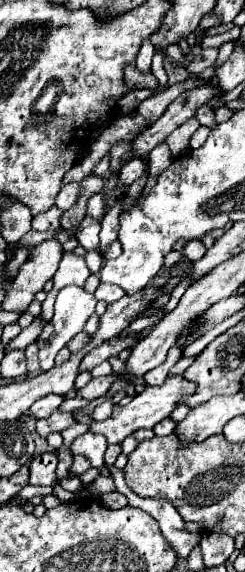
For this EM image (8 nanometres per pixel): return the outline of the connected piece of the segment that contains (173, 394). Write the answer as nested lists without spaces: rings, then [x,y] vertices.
[[[182,374],[168,376],[168,380],[166,380],[162,386],[146,386],[146,390],[142,390],[140,394],[136,394],[136,398],[134,398],[128,406],[114,406],[112,416],[106,418],[106,420],[102,420],[102,422],[94,422],[90,430],[105,436],[109,445],[120,444],[126,436],[134,434],[134,432],[140,430],[140,428],[154,428],[160,420],[168,418],[170,412],[172,412],[182,400],[188,400],[194,392],[196,392],[196,382],[186,380]]]

